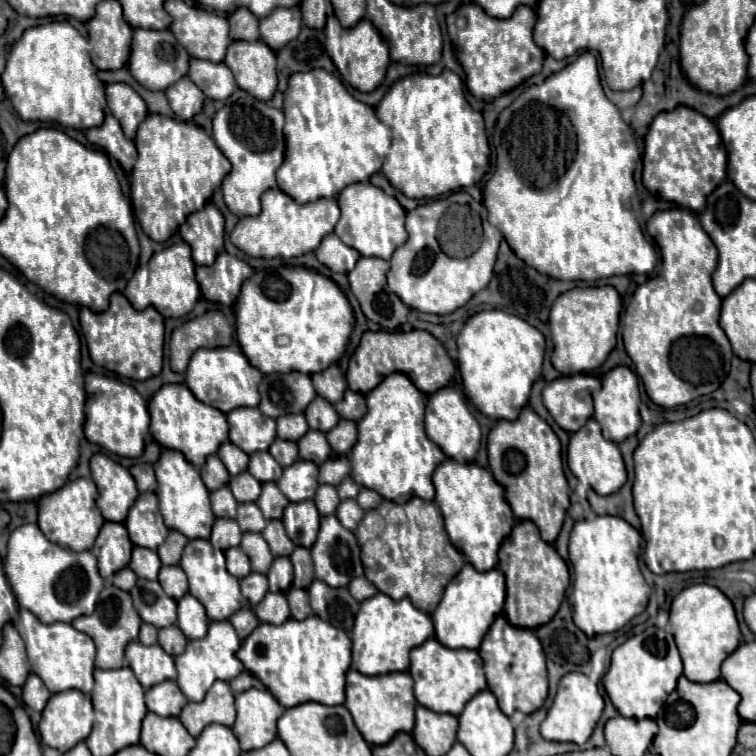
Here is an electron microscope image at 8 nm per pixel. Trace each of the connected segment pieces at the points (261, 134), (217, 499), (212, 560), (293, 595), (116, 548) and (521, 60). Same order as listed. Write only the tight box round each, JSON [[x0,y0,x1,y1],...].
[[213,95,285,217],[211,485,237,519],[181,539,247,621],[287,587,311,619],[91,521,133,579],[447,3,545,101]]

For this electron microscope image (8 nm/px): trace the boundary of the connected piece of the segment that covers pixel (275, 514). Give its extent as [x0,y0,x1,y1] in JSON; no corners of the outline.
[257,481,289,519]

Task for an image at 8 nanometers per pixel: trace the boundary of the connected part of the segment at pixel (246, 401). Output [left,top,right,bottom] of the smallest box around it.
[185,347,263,413]

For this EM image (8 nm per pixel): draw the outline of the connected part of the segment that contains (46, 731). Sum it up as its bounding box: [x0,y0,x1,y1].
[39,691,93,753]

